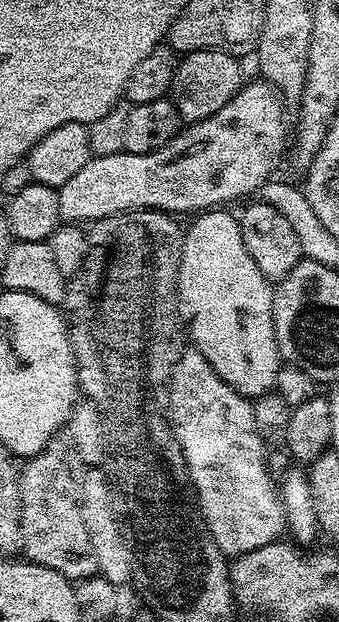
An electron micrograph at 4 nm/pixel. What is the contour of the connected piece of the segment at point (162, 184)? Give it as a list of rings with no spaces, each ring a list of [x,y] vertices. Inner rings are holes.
[[[247,81],[237,96],[228,100],[224,108],[220,108],[220,112],[216,112],[211,118],[189,123],[172,141],[156,152],[123,152],[112,156],[91,157],[90,162],[84,164],[84,168],[80,168],[80,172],[76,172],[72,180],[68,180],[68,184],[57,187],[59,219],[66,224],[82,224],[85,223],[85,218],[97,220],[129,210],[164,210],[174,216],[183,216],[182,214],[194,214],[197,210],[205,212],[222,208],[230,204],[226,202],[257,195],[258,189],[275,177],[274,169],[284,162],[288,150],[288,126],[286,130],[282,95],[271,82],[257,81]]]

